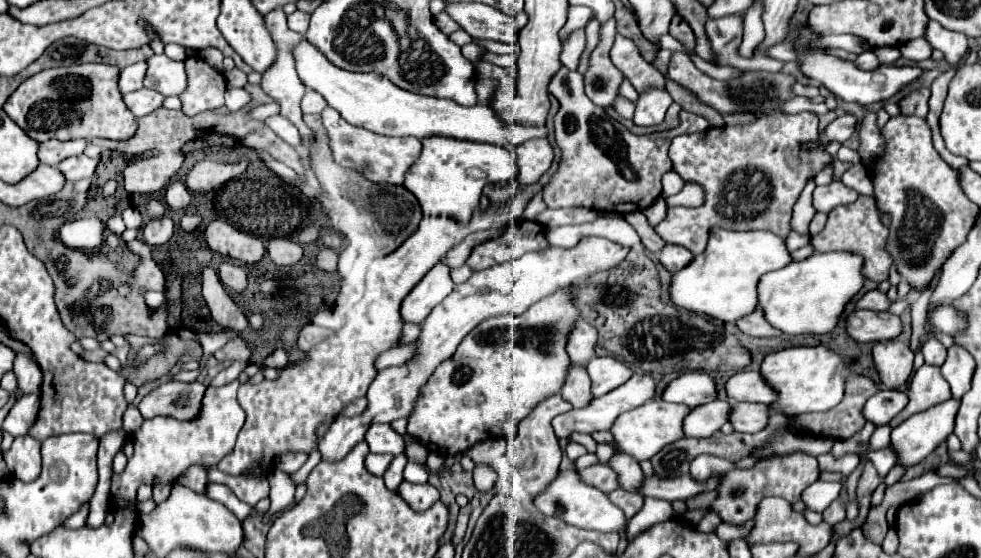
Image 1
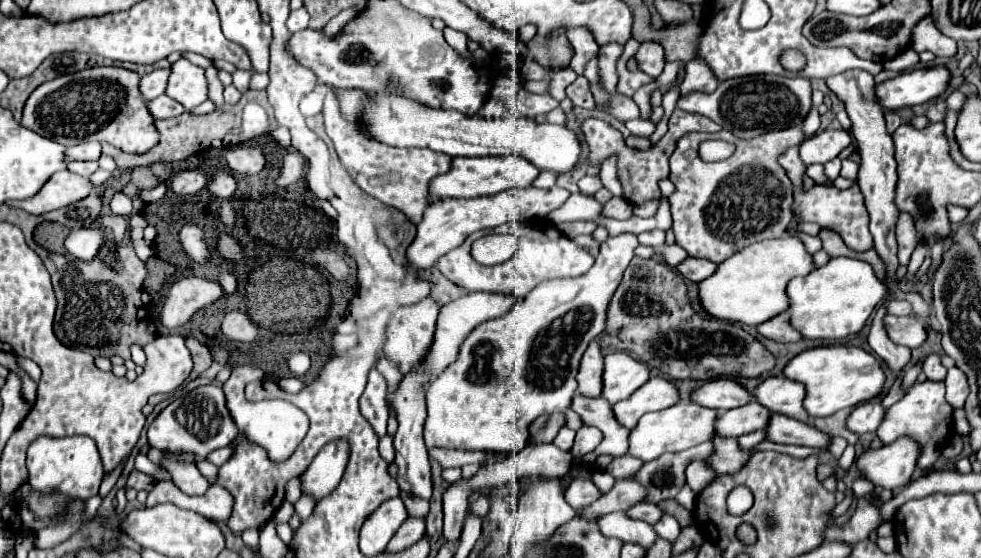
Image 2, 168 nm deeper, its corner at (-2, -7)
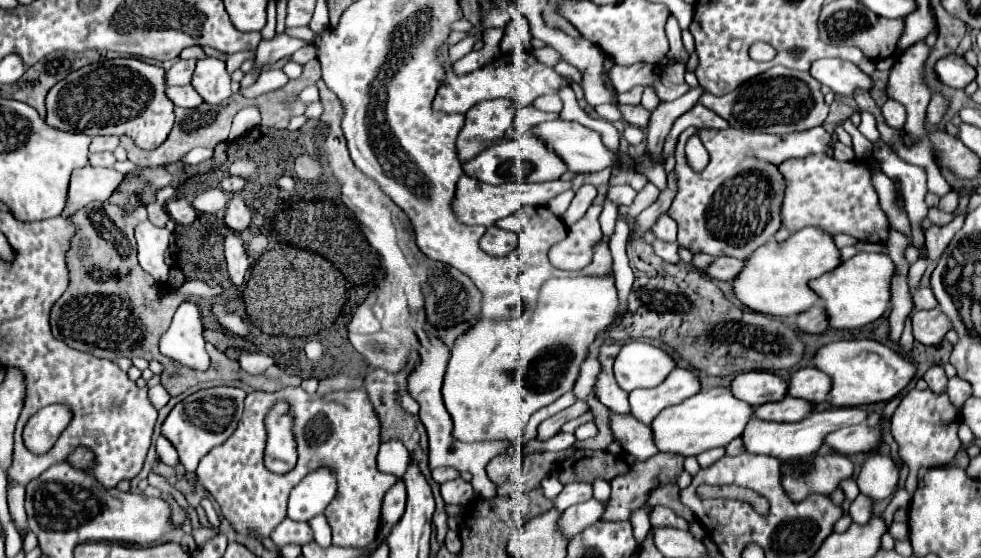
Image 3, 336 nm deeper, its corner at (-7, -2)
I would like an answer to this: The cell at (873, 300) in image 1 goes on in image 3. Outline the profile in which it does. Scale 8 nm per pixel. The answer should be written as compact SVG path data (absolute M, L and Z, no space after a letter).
M918 288L914 292L914 304L916 304L918 310L932 310L932 308L938 306L936 296L934 296L934 292L930 288Z

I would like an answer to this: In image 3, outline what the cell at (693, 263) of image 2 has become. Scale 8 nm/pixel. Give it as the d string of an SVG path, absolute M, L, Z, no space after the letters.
M722 256L714 262L712 268L706 270L708 276L716 278L716 280L732 280L736 278L744 268L744 262L738 260L738 258L728 258L728 256Z

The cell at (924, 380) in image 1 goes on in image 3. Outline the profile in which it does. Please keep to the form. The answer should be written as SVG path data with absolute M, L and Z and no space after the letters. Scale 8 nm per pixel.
M910 390L892 416L892 436L900 446L900 458L909 468L905 481L905 489L914 493L918 488L918 470L920 468L938 468L948 464L958 448L962 446L958 440L958 410L952 406L946 394L932 394L930 390Z

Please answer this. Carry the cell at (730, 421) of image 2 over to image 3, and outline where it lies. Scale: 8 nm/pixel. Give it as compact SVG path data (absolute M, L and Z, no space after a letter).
M786 396L780 402L768 402L764 406L756 408L756 418L764 420L776 420L776 422L800 422L806 418L816 406L802 398Z

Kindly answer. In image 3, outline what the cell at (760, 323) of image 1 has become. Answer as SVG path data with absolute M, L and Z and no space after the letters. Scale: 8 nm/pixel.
M816 304L796 318L796 326L804 332L814 334L814 332L824 332L830 326L830 322L828 322L828 314L824 312L822 304Z

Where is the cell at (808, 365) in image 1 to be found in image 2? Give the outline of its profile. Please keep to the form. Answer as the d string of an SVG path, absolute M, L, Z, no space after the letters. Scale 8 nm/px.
M845 345L815 347L799 353L785 365L783 377L805 385L807 395L803 399L803 407L813 419L829 417L845 407L869 401L875 395L879 395L885 383L883 369L873 355L869 355L859 347L845 347Z

